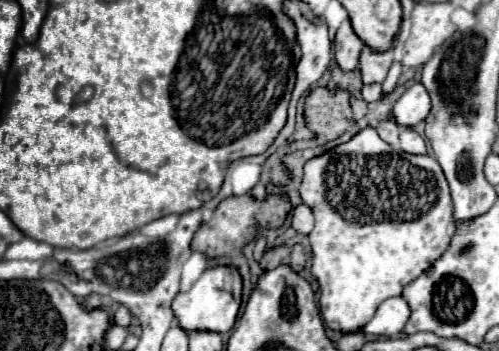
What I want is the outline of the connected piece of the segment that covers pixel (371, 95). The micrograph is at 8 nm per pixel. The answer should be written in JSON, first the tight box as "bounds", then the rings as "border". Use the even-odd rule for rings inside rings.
{"bounds":[363,84,383,102],"border":[[[367,84],[367,86],[363,86],[363,100],[375,102],[375,100],[381,98],[381,92],[383,92],[381,84]]]}

